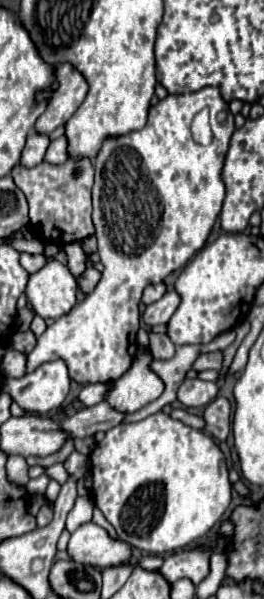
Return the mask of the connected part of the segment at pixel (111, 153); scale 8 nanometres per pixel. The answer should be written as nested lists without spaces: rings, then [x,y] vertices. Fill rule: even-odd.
[[[203,87],[201,91],[189,95],[167,95],[149,109],[149,119],[143,129],[105,139],[101,151],[95,157],[93,185],[93,223],[97,229],[95,237],[99,243],[99,257],[105,269],[95,291],[77,303],[71,313],[59,317],[37,339],[35,349],[27,353],[27,373],[33,373],[47,361],[63,359],[69,367],[71,379],[85,385],[97,381],[115,381],[131,367],[137,351],[137,329],[141,323],[141,293],[149,283],[159,283],[169,273],[181,269],[205,245],[223,205],[225,183],[221,173],[233,133],[233,113],[229,111],[227,101],[221,97],[219,87]],[[203,107],[211,109],[213,123],[213,141],[207,147],[195,143],[191,135],[191,121]]]

